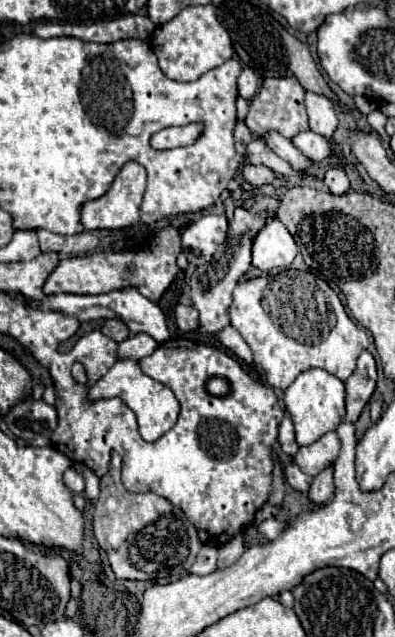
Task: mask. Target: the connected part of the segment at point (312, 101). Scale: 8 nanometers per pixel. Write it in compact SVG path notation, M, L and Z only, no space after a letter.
M305 94L305 106L307 106L307 116L309 116L309 130L331 138L333 132L337 130L337 112L335 106L329 98L321 94Z

